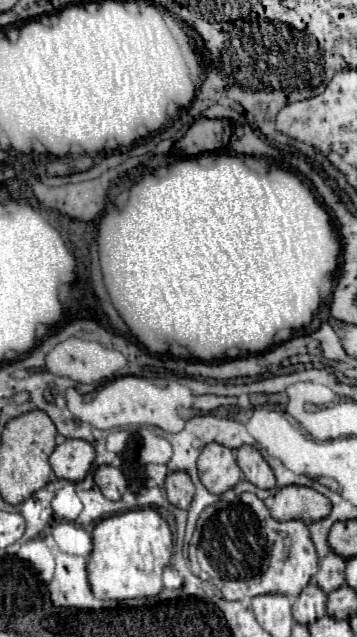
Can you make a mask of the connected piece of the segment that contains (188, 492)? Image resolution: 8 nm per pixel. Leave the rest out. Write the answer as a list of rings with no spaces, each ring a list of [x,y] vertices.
[[[176,470],[176,472],[170,472],[166,476],[166,494],[168,494],[168,500],[178,506],[178,508],[188,508],[192,498],[194,498],[194,484],[190,480],[190,476],[182,470]]]

